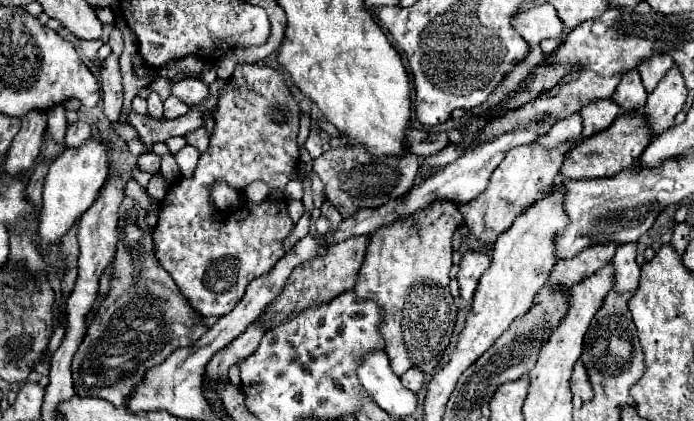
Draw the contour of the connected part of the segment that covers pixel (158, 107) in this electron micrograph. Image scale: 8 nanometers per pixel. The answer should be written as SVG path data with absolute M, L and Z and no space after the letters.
M148 88L150 90L150 96L148 96L148 116L150 118L154 118L154 120L164 120L164 114L162 114L162 100L160 100L160 96L152 90L152 88Z

